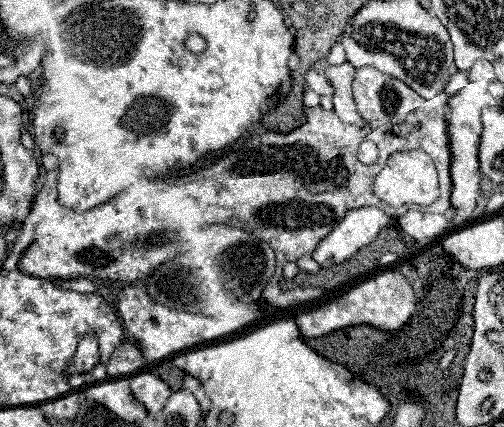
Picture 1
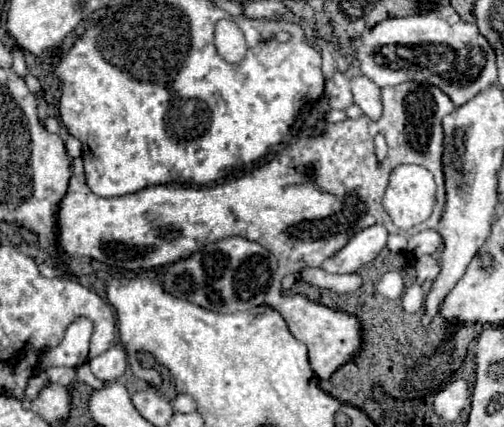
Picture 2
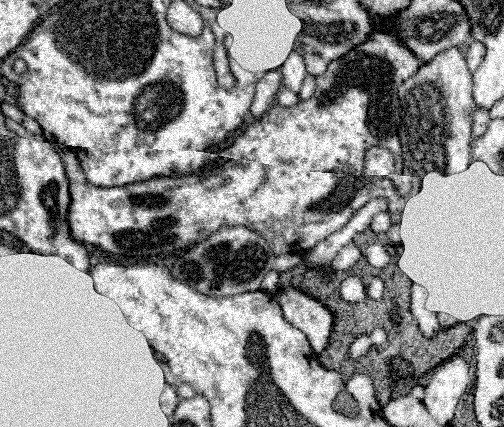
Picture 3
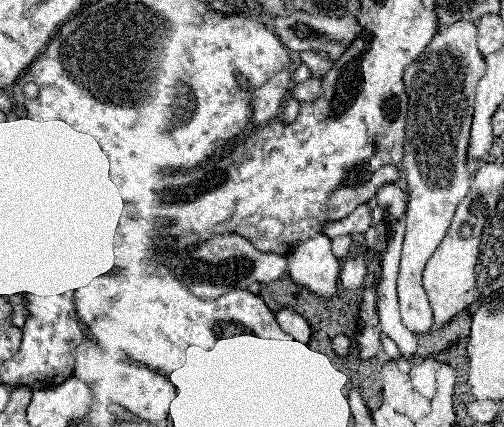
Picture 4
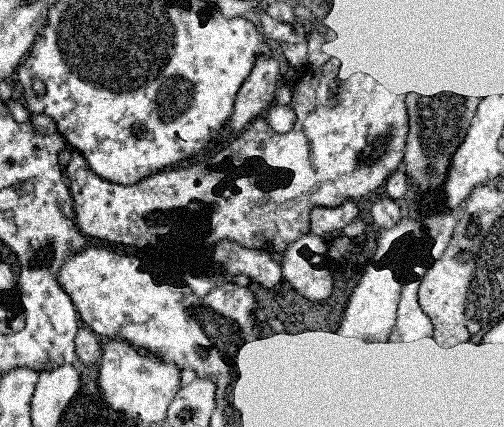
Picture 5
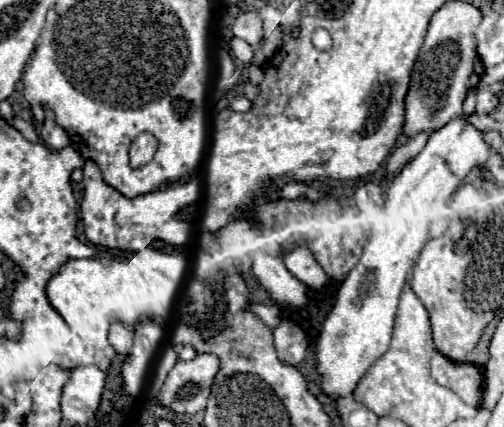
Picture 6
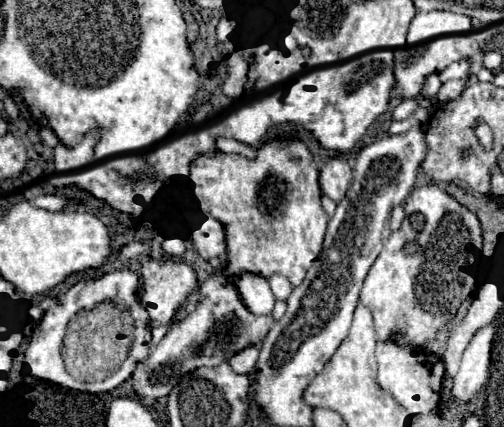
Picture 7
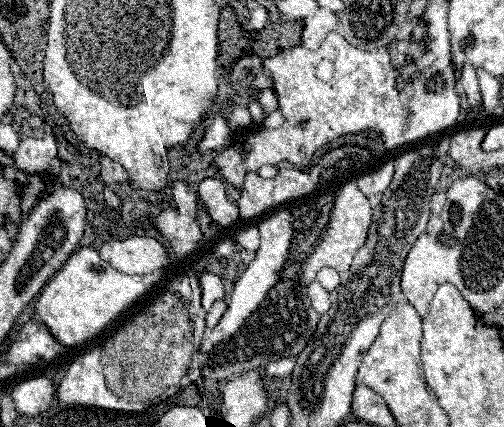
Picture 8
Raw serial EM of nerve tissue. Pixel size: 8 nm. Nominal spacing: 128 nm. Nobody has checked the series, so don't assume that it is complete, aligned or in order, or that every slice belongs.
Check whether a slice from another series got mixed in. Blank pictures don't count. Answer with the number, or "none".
none

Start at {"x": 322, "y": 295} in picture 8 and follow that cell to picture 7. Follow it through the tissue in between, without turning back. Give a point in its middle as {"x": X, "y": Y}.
{"x": 255, "y": 293}

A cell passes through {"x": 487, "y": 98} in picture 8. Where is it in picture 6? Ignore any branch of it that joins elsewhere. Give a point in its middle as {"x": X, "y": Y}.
{"x": 493, "y": 75}

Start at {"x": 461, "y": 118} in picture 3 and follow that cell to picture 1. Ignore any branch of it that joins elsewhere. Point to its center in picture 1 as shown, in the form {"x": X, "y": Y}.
{"x": 480, "y": 89}

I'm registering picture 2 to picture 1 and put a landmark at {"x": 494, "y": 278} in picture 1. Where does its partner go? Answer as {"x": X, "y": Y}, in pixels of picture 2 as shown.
{"x": 503, "y": 323}

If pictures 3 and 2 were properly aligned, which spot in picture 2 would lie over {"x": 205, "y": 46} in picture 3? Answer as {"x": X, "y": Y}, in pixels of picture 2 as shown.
{"x": 244, "y": 62}

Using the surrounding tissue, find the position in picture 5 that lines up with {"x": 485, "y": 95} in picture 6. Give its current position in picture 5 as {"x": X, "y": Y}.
{"x": 494, "y": 103}

